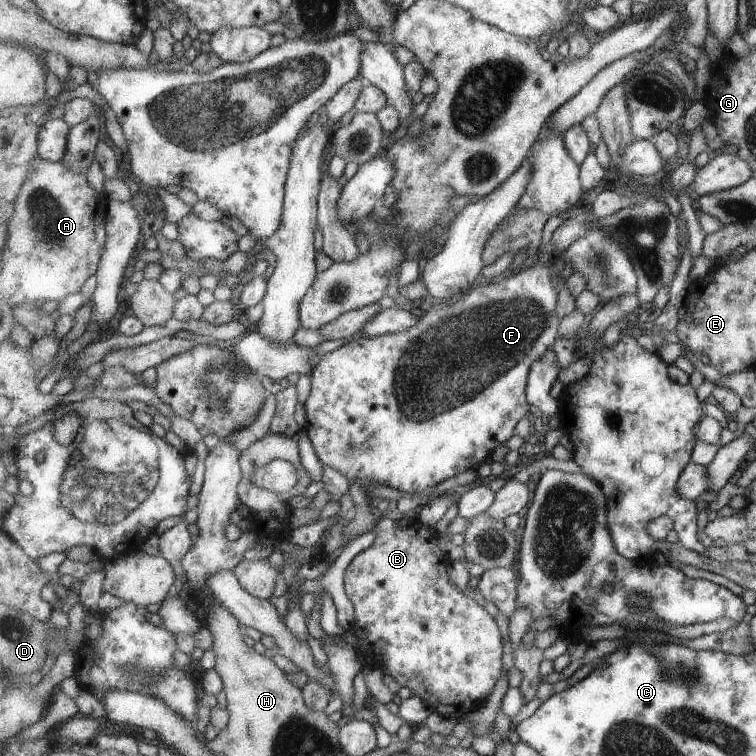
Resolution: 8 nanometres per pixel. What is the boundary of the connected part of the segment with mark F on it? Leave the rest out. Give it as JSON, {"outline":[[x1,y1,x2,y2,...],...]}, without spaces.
{"outline":[[540,260,527,270,515,271,509,268,499,278,481,282,463,295,458,295,451,302,435,302,428,313,420,314,420,321,404,333,391,333,376,337,355,336,341,348,327,353,310,374,310,393,303,405,306,412,306,434,311,439,314,449,325,465,342,472,351,483,360,481,366,492,371,484,383,484,404,493,415,493,429,486,441,484,443,480,457,476,467,470,475,470,487,462,503,442,515,435,515,428,525,412,533,412,527,396,528,379,535,362,554,348,559,338,561,322,557,320,557,288,553,286,551,272]]}

